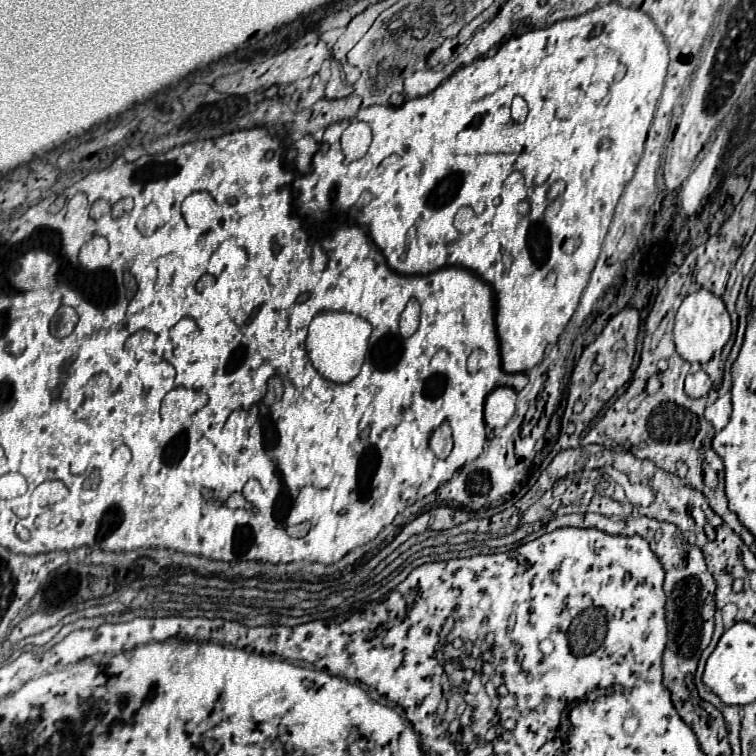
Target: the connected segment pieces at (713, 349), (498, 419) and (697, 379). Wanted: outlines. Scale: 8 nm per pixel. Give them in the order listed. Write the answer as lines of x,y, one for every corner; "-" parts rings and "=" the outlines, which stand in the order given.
697,290
689,294
675,316
673,334
675,334
675,348
683,360
699,362
699,364
709,362
713,354
723,350
723,346
727,344
731,336
731,318
725,310
723,300
707,290
=
505,386
495,388
485,402
485,424
489,428
503,428
515,416
517,392
=
697,370
693,374
689,374
685,378
685,392
691,396
691,398
701,398
709,392
711,388
711,380
709,376
703,372
703,370

